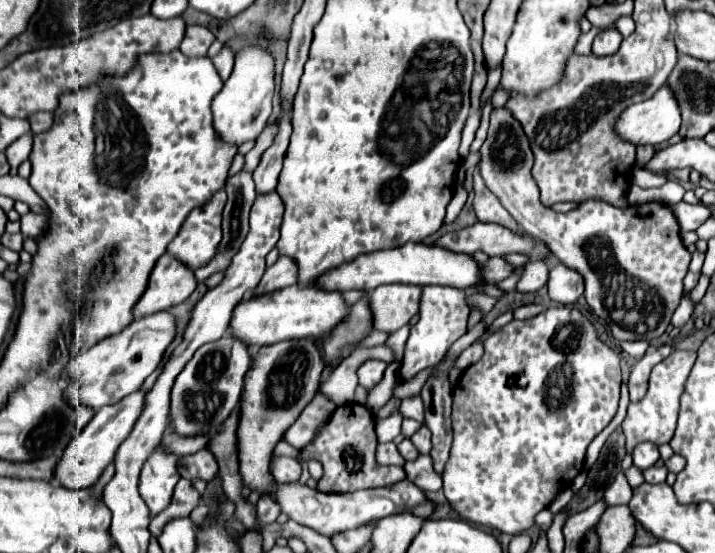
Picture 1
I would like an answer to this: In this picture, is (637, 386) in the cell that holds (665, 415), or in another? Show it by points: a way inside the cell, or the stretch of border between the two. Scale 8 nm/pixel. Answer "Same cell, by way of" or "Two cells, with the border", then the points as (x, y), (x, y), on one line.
Two cells, with the border (630, 402), (638, 402), (638, 400), (641, 400), (646, 395), (649, 377), (654, 366), (668, 358), (674, 349)

